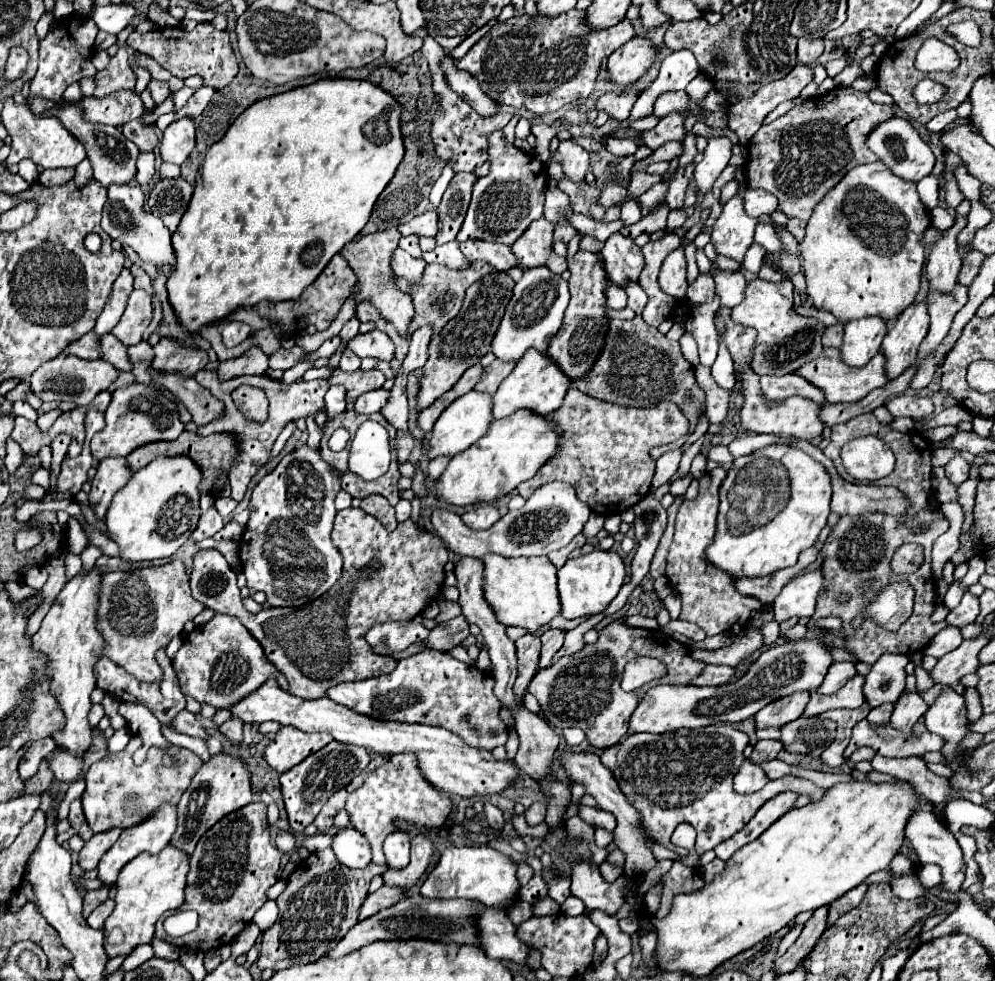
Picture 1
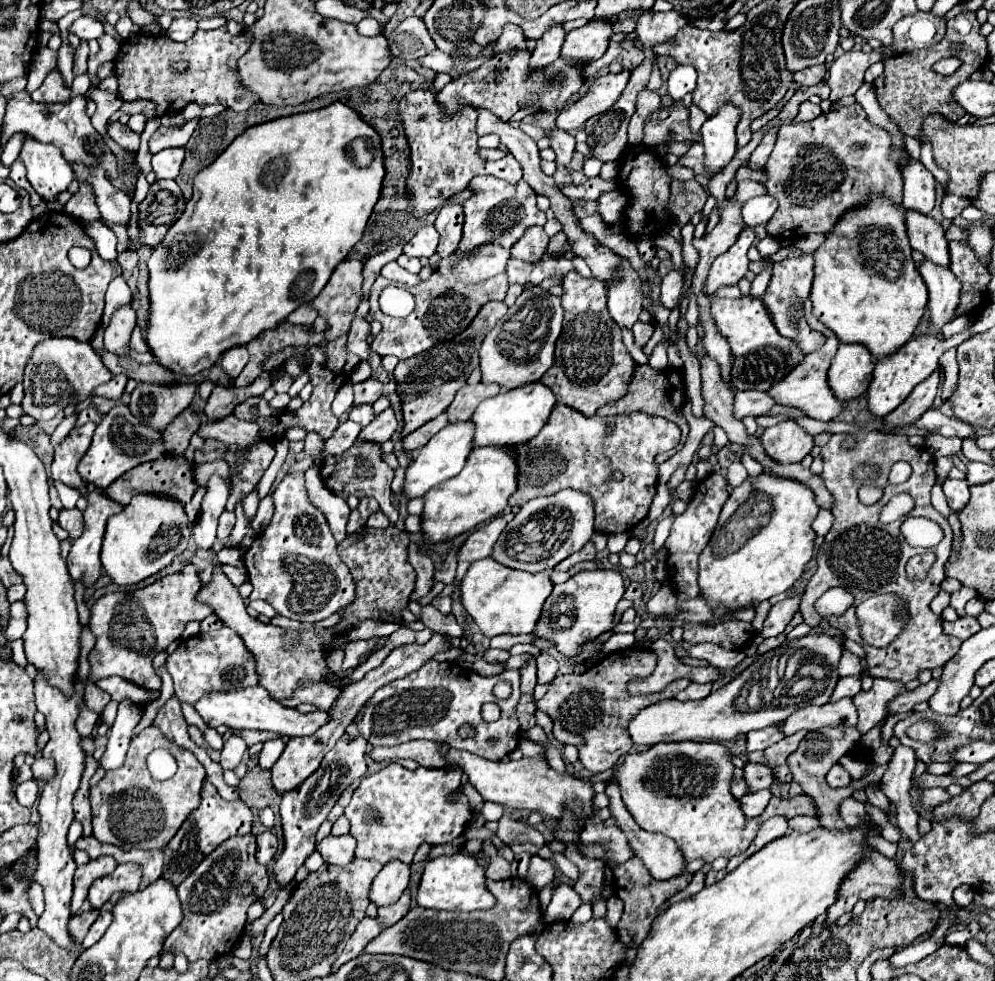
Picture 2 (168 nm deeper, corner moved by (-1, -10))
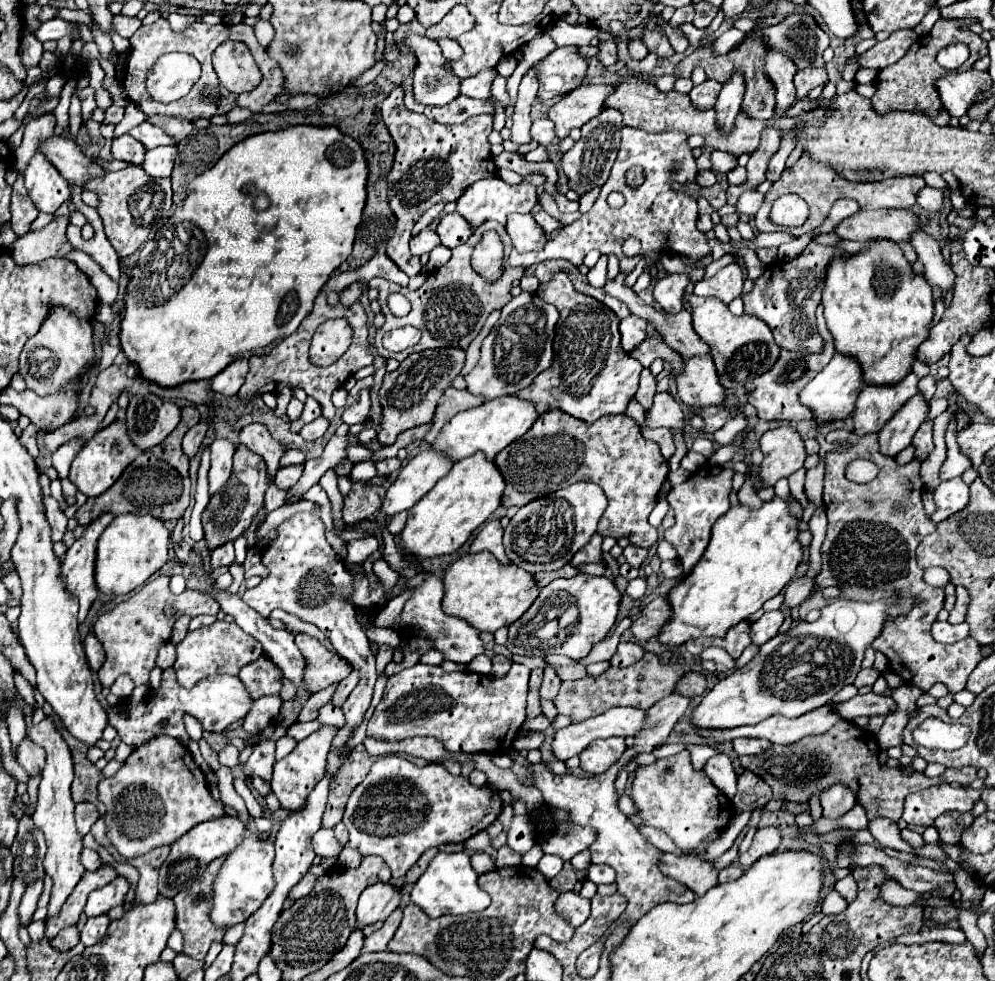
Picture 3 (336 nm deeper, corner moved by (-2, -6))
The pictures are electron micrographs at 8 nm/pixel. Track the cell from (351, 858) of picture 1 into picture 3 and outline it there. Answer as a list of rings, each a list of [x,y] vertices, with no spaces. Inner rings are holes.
[[[320,829],[312,839],[312,847],[320,857],[338,857],[340,851],[344,849],[340,841],[334,837],[332,829]]]

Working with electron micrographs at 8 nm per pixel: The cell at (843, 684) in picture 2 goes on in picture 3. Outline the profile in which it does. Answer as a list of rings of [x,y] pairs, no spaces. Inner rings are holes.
[[[860,669],[856,679],[854,679],[854,687],[864,687],[864,685],[874,685],[874,681],[880,677],[880,673],[876,669]]]

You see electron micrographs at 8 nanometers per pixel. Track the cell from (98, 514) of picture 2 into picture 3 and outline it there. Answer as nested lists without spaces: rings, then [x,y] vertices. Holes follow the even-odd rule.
[[[104,513],[86,525],[84,535],[72,543],[64,555],[64,579],[68,579],[68,591],[80,599],[78,619],[84,621],[92,601],[98,597],[98,587],[94,581],[96,573],[96,543],[104,527],[114,519],[112,513]]]

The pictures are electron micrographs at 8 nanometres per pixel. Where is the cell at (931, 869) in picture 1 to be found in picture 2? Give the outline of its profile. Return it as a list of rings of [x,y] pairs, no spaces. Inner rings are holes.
[[[961,885],[953,892],[954,901],[959,907],[965,907],[973,901],[975,889],[968,885]]]

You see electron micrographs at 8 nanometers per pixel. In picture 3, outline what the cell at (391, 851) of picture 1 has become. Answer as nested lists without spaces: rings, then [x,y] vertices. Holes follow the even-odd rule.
[[[384,881],[368,885],[362,891],[356,909],[356,915],[360,917],[358,929],[376,921],[384,921],[400,905],[400,901],[402,901],[402,891],[398,891],[394,885]]]

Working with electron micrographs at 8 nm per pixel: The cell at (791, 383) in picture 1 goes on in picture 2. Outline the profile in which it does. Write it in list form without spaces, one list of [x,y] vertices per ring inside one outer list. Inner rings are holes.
[[[739,391],[735,393],[735,403],[733,403],[733,417],[743,419],[743,417],[757,417],[767,413],[773,407],[773,399],[761,391]]]

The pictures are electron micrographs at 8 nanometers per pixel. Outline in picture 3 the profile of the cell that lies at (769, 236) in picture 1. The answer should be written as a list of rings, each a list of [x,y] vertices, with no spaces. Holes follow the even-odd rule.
[[[820,305],[816,309],[816,319],[818,319],[818,329],[820,329],[820,333],[824,337],[824,351],[820,351],[820,353],[792,353],[792,351],[782,349],[780,359],[776,361],[776,365],[772,367],[772,371],[768,371],[768,373],[760,375],[758,379],[752,379],[752,383],[748,383],[748,387],[746,387],[746,401],[756,407],[760,419],[764,419],[764,421],[772,421],[772,419],[800,421],[800,419],[812,419],[814,417],[814,413],[806,405],[800,403],[800,391],[828,363],[828,359],[830,359],[830,347],[834,351],[834,339],[832,339],[828,327],[826,327],[826,321],[824,321]]]

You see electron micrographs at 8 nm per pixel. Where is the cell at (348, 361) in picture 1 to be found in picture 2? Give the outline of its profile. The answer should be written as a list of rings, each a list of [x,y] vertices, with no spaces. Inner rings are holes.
[[[355,317],[349,329],[349,351],[359,355],[363,361],[369,357],[369,343],[367,337],[371,333],[371,325],[363,317]]]

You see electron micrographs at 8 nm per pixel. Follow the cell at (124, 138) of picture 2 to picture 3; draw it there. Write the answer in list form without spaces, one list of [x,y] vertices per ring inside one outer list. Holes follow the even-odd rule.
[[[128,133],[112,139],[112,157],[114,159],[122,159],[122,161],[128,161],[128,163],[142,163],[144,153],[146,153],[144,145]]]

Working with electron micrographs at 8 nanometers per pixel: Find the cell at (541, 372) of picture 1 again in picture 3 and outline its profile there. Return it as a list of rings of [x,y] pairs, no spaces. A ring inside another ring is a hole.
[[[518,395],[496,397],[492,401],[486,401],[478,407],[472,407],[468,411],[458,413],[456,417],[452,417],[432,447],[448,453],[448,457],[454,461],[470,457],[476,451],[484,451],[488,459],[494,459],[496,453],[500,453],[506,445],[520,439],[532,427],[532,423],[536,419],[538,419],[538,411],[532,405],[532,401],[520,399]]]

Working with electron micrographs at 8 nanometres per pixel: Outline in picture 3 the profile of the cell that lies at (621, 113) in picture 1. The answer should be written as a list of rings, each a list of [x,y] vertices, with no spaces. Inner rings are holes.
[[[606,107],[600,115],[596,115],[594,119],[590,119],[584,127],[582,127],[582,137],[580,141],[576,141],[576,145],[564,153],[562,157],[562,167],[564,173],[570,179],[570,189],[578,191],[580,195],[584,195],[588,189],[604,185],[608,179],[608,171],[612,169],[612,163],[616,159],[616,151],[620,147],[620,131],[622,131],[624,123],[622,123],[622,113],[614,107]]]

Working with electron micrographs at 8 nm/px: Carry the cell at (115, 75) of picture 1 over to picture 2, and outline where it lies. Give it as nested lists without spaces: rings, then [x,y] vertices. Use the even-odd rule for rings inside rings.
[[[219,27],[213,31],[197,31],[187,43],[177,43],[167,35],[135,35],[121,45],[121,51],[117,55],[119,59],[115,61],[119,97],[123,101],[153,101],[157,117],[179,113],[189,103],[199,103],[201,107],[221,103],[237,113],[247,111],[261,99],[239,85],[235,63],[249,51],[251,41],[253,39],[247,33],[229,35],[227,27]],[[171,61],[187,61],[187,73],[175,75],[171,71]]]

